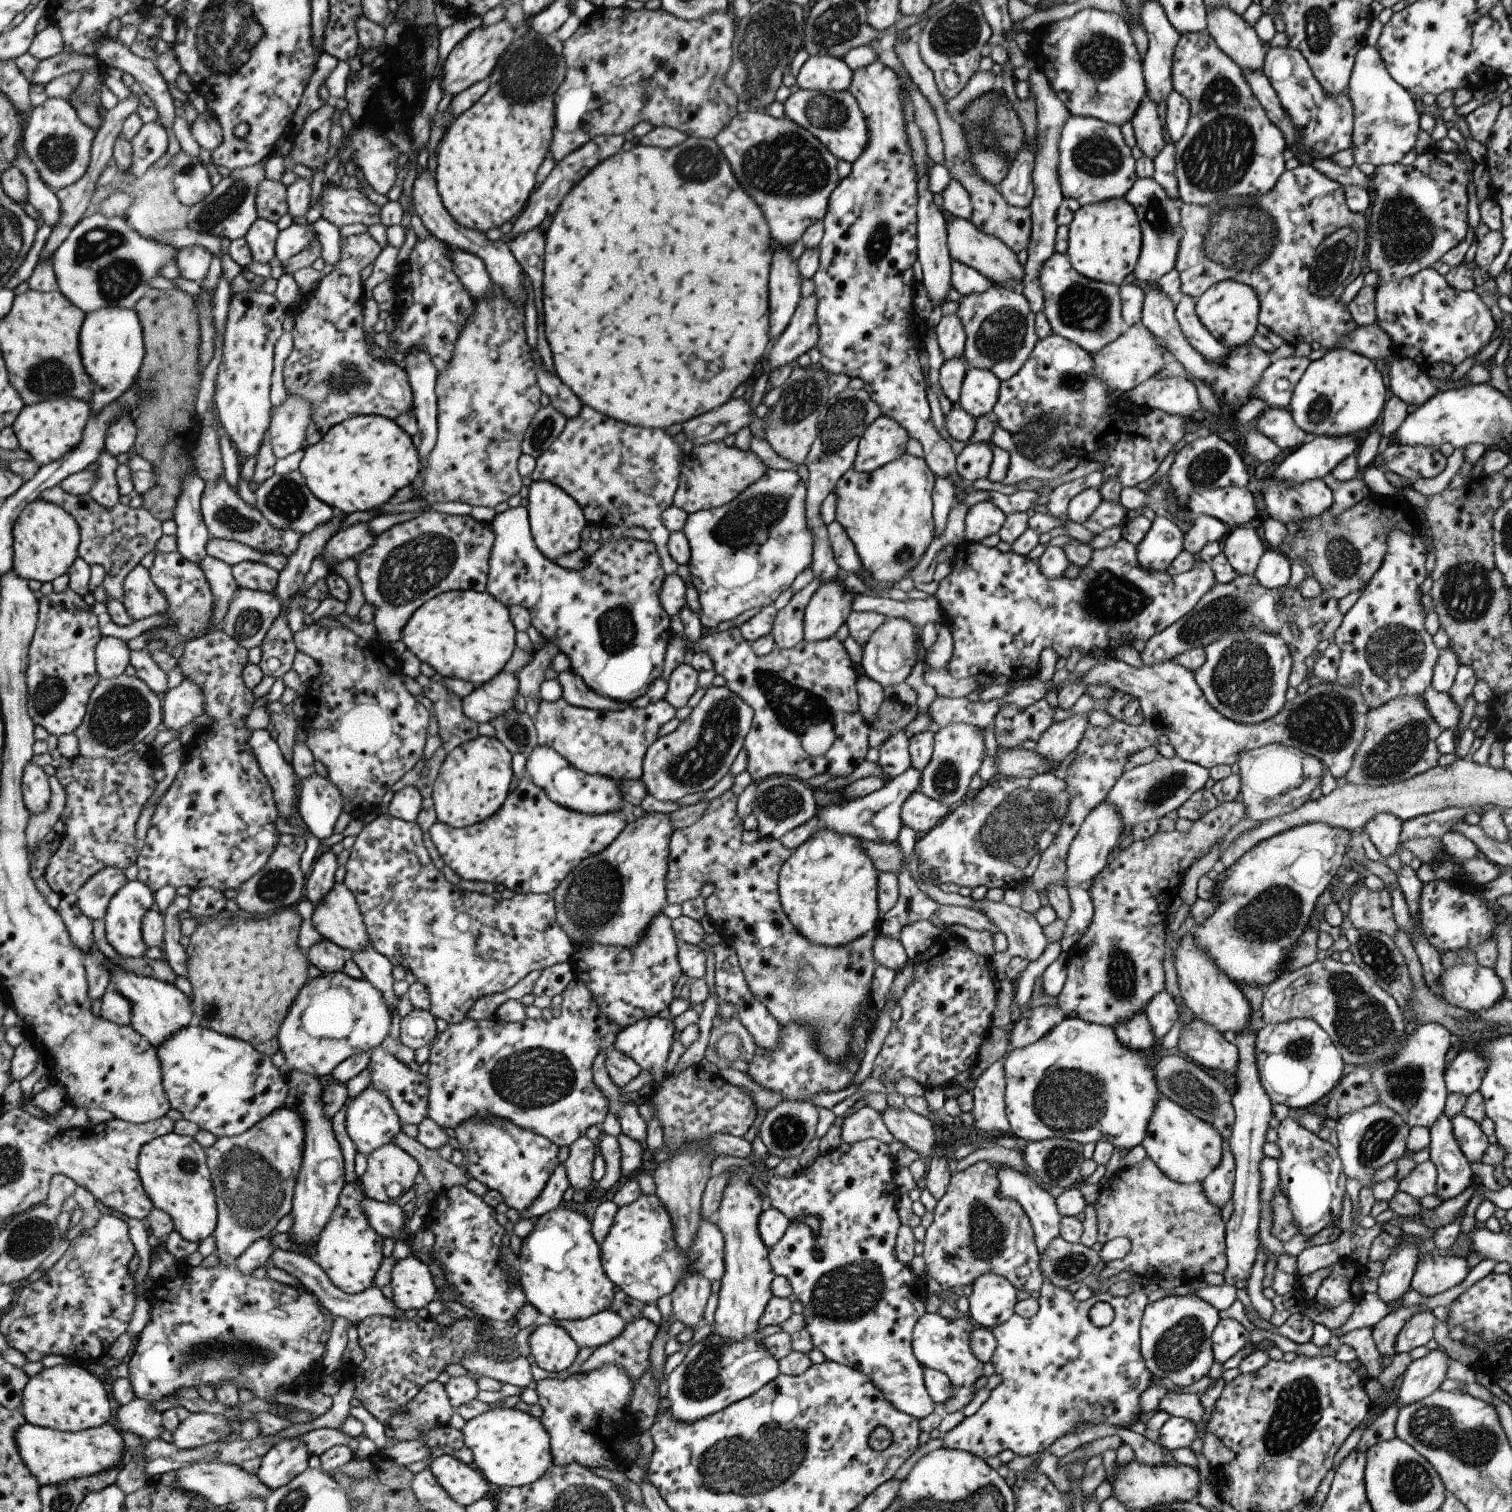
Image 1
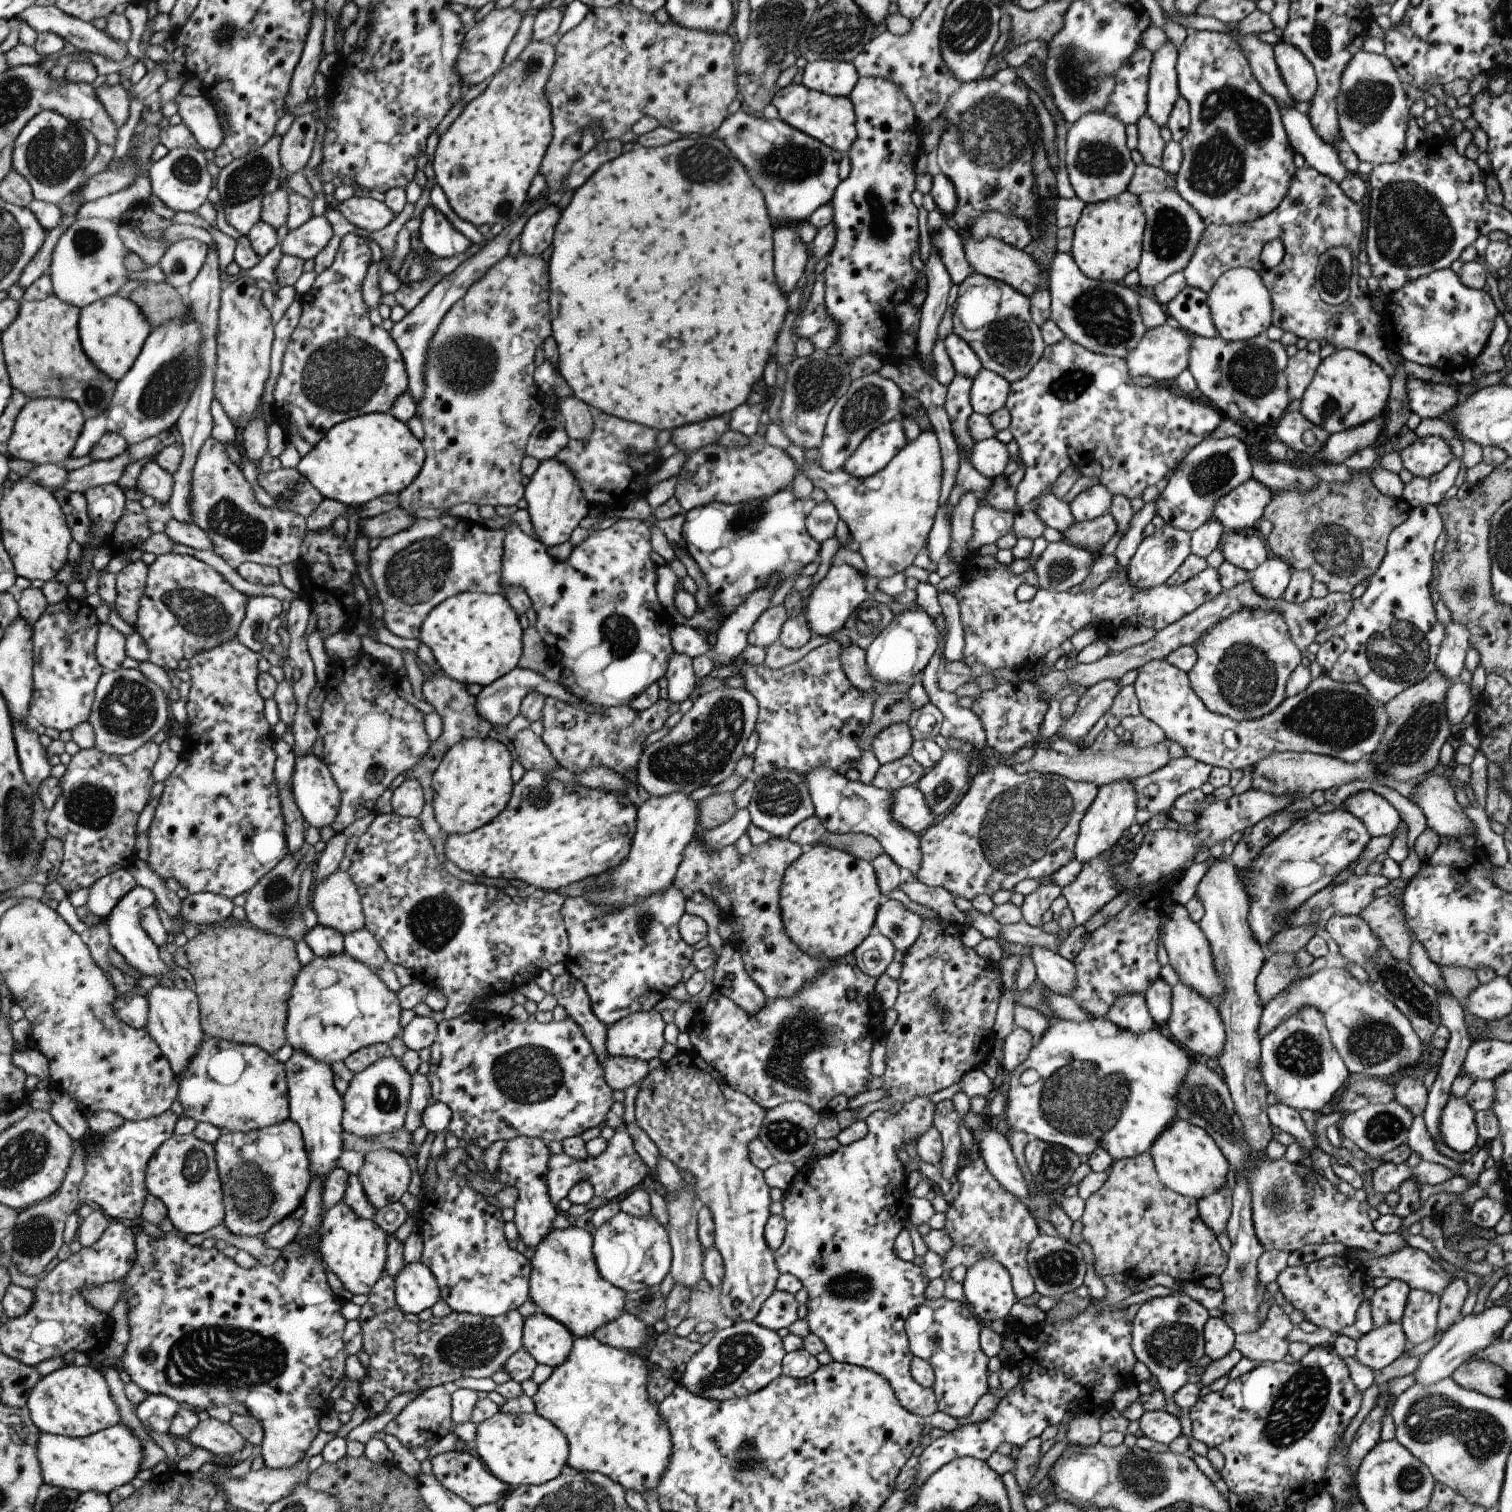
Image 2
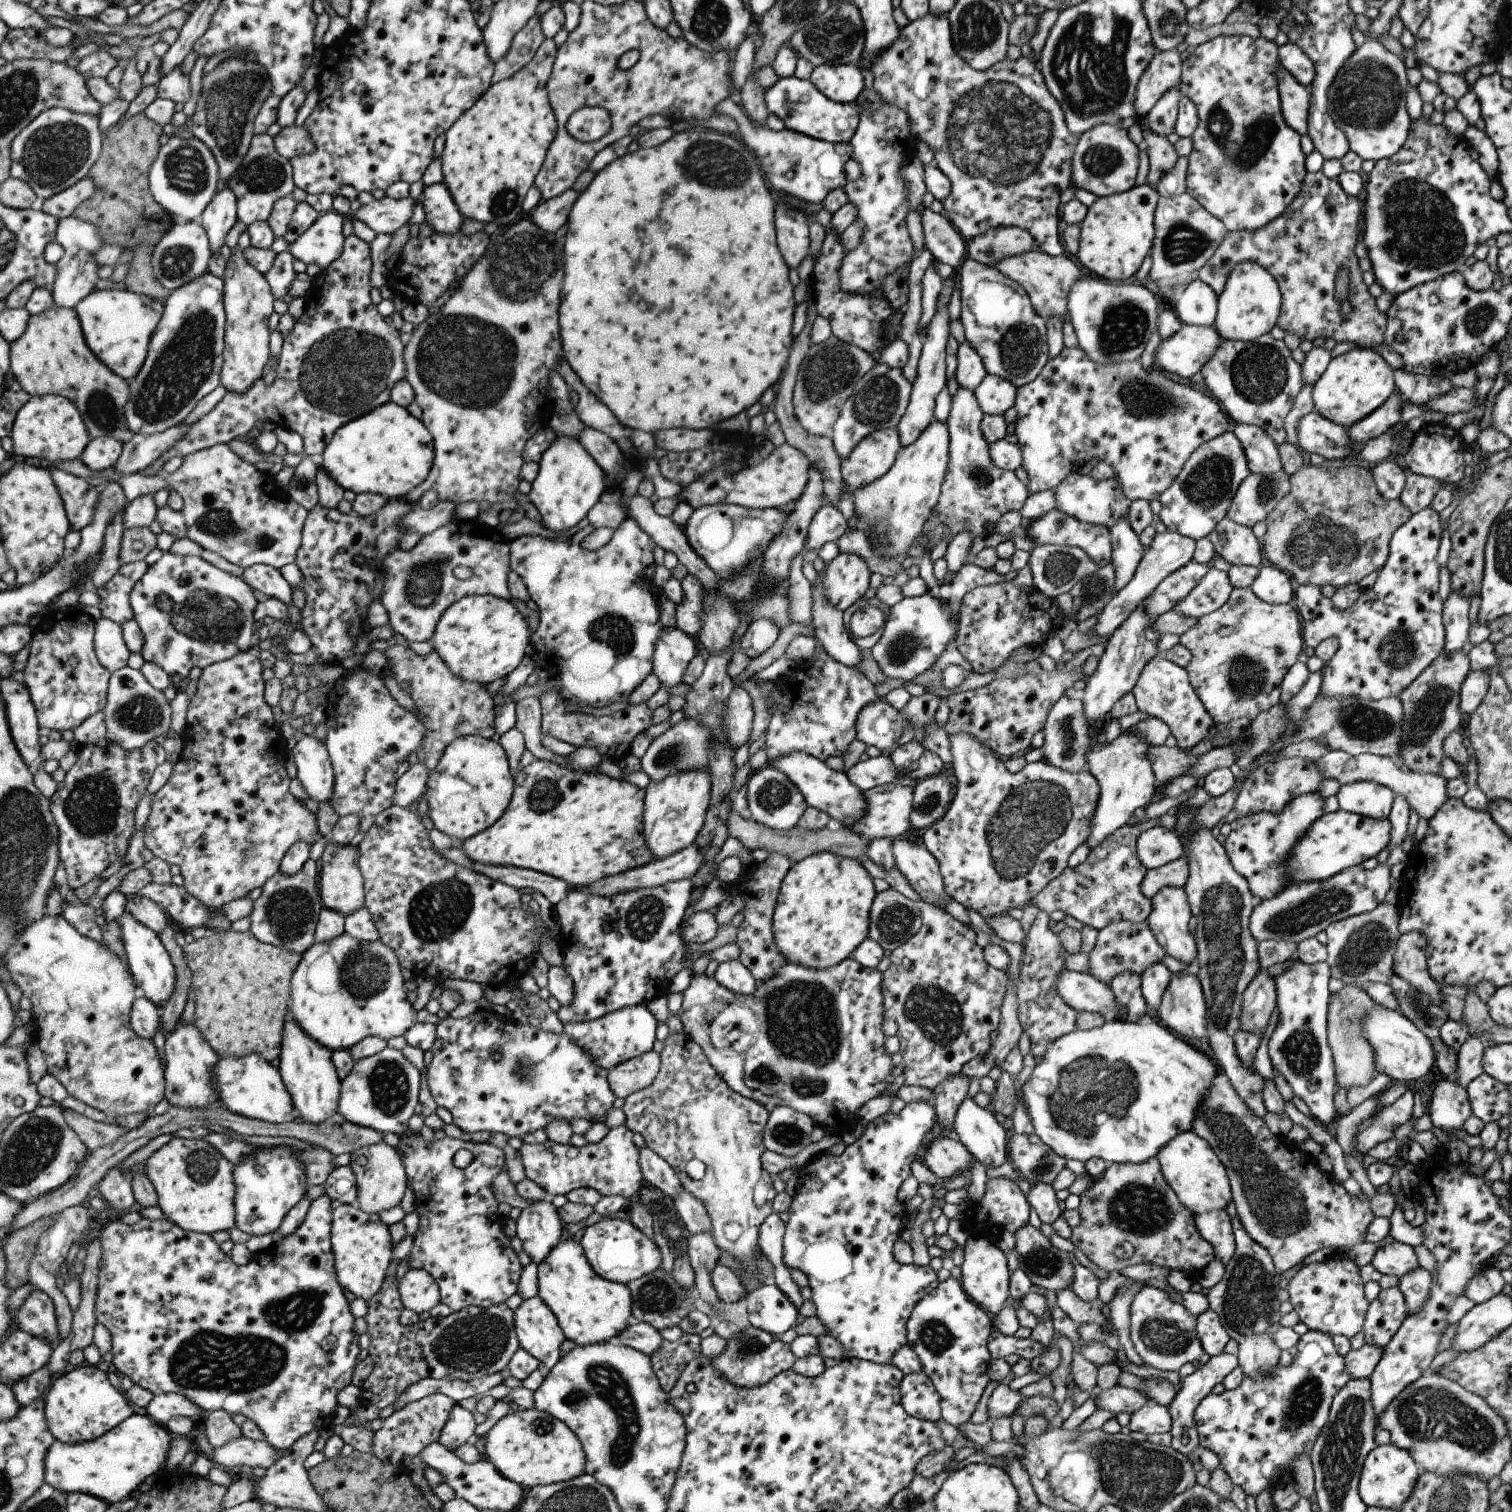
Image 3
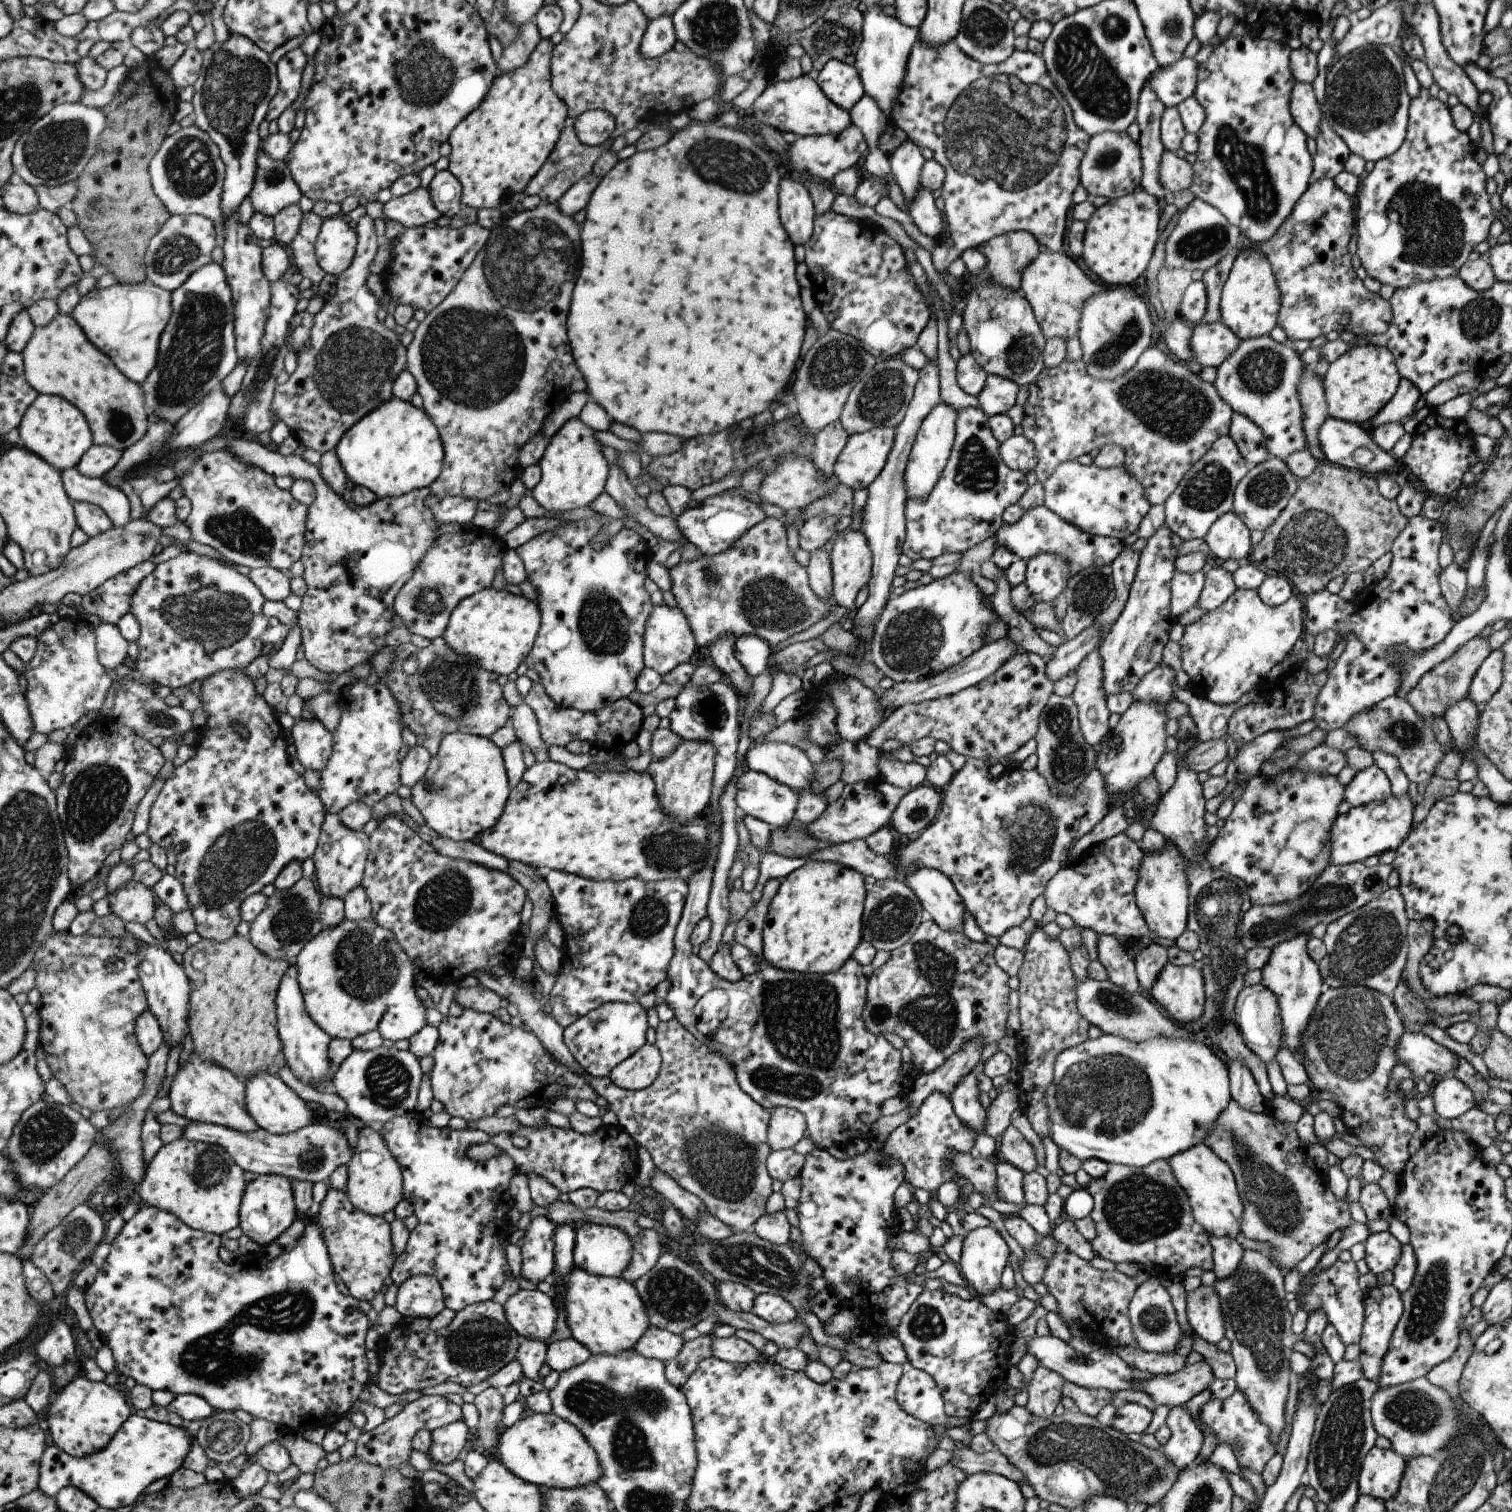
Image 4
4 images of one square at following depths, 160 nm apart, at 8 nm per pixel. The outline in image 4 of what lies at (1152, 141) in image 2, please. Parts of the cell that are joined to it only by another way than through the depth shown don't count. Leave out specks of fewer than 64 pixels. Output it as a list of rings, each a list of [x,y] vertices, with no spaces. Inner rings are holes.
[[[1163,151],[1159,163],[1158,181],[1163,190],[1173,193],[1187,190],[1192,185],[1192,166],[1175,153]]]

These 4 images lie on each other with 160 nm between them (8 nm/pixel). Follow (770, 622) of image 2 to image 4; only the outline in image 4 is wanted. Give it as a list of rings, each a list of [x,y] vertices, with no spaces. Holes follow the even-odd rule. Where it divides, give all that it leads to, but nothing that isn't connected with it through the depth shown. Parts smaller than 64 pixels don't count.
[[[743,635],[734,640],[733,656],[746,670],[752,680],[767,668],[766,662],[771,653],[770,646],[755,635]]]

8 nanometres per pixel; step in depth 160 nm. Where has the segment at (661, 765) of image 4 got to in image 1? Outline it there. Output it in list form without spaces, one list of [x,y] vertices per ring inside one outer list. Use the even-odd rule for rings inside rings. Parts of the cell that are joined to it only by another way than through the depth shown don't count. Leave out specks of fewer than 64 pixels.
[[[645,813],[627,823],[600,853],[584,858],[553,890],[556,920],[572,945],[595,943],[612,947],[633,946],[645,934],[650,920],[666,906],[668,842],[674,828],[667,813]]]

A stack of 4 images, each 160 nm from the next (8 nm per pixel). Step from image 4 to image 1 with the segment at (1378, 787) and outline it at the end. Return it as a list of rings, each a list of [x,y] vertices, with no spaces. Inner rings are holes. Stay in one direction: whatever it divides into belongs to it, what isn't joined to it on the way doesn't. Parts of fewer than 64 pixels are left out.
[[[1375,813],[1367,822],[1364,822],[1360,833],[1367,836],[1370,843],[1377,849],[1382,856],[1381,862],[1397,850],[1401,823],[1400,818],[1389,813]]]

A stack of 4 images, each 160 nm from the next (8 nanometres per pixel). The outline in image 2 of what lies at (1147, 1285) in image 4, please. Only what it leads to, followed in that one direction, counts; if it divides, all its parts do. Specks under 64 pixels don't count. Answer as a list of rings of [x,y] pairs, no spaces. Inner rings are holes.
[[[1181,1292],[1143,1301],[1130,1322],[1132,1353],[1157,1379],[1165,1399],[1164,1410],[1175,1417],[1180,1408],[1173,1401],[1173,1393],[1187,1383],[1191,1362],[1204,1354],[1202,1326],[1208,1318],[1207,1309]]]

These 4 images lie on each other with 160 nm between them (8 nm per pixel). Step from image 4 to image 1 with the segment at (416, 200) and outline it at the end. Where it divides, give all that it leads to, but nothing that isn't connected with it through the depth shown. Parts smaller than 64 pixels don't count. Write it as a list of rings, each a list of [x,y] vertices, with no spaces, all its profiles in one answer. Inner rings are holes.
[[[339,185],[324,186],[321,216],[342,229],[345,225],[363,223],[382,224],[381,209],[357,189],[343,189]]]

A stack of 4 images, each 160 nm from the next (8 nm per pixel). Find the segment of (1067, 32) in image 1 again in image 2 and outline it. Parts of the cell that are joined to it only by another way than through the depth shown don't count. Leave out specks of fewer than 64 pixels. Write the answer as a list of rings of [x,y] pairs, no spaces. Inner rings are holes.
[[[1135,49],[1134,53],[1116,72],[1113,92],[1109,95],[1105,112],[1118,118],[1124,125],[1134,125],[1146,114],[1146,94],[1152,53],[1147,49]]]

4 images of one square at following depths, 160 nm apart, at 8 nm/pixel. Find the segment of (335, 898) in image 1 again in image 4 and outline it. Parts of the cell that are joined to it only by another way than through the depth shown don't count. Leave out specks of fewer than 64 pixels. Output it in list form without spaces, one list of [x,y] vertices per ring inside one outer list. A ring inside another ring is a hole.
[[[328,813],[322,824],[322,836],[313,856],[316,864],[315,881],[321,893],[328,897],[345,898],[362,884],[370,853],[370,836],[343,824],[337,813]]]

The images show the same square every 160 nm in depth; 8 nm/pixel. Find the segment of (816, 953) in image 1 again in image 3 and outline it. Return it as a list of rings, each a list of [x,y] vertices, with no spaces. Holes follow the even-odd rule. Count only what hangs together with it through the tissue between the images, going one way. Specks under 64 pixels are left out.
[[[777,852],[767,854],[767,858],[763,862],[753,866],[753,870],[743,875],[735,874],[735,880],[729,888],[726,884],[726,891],[730,895],[739,896],[743,902],[741,914],[743,919],[739,926],[736,927],[735,946],[739,948],[739,962],[751,973],[751,976],[757,983],[769,980],[771,976],[775,976],[775,972],[787,963],[783,958],[783,954],[777,950],[775,942],[773,942],[773,932],[771,930],[772,914],[775,908],[777,893],[787,870],[791,866],[791,862]]]

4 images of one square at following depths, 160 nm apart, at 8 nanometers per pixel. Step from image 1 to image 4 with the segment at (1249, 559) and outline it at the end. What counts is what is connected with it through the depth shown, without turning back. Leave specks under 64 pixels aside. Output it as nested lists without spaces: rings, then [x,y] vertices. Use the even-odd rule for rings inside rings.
[[[1231,510],[1218,516],[1202,539],[1216,561],[1232,558],[1241,563],[1249,561],[1252,547],[1249,537],[1250,530]]]

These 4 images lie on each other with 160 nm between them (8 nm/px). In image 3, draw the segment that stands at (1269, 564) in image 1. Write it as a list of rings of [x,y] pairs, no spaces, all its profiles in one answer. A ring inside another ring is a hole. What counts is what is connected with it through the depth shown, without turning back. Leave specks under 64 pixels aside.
[[[1264,563],[1259,567],[1250,588],[1266,604],[1286,604],[1291,603],[1294,581],[1283,570]]]

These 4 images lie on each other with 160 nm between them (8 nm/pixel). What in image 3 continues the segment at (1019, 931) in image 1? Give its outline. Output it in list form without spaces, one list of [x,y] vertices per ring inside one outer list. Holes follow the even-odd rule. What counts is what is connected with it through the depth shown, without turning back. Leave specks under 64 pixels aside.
[[[1063,968],[1053,986],[1063,1003],[1075,1011],[1099,1014],[1108,1021],[1117,1019],[1117,1004],[1109,986],[1097,982],[1093,976]]]

